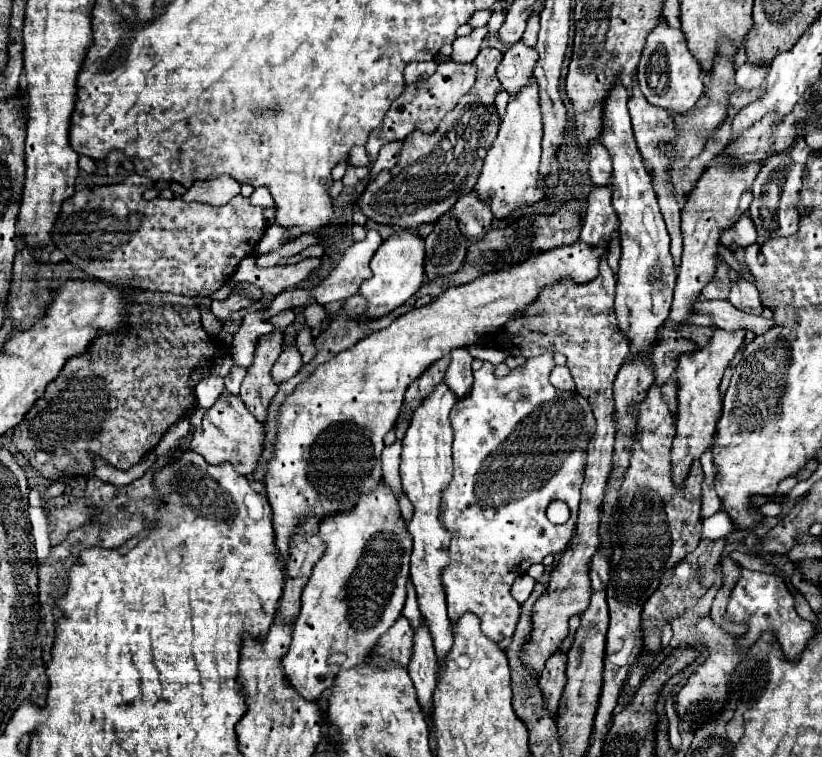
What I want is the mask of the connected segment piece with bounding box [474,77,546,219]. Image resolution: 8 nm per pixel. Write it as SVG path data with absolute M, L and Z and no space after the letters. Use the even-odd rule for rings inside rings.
M530 77L528 85L522 87L516 95L510 97L506 105L506 113L500 123L498 137L494 145L488 149L484 159L484 167L480 171L476 193L490 207L494 217L502 219L514 213L522 203L536 203L546 195L544 177L540 177L540 141L542 141L542 109L540 109L540 93L536 77Z

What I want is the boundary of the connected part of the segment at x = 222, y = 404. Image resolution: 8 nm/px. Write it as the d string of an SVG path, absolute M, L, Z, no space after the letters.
M224 391L218 395L216 403L210 409L204 409L202 425L192 431L190 439L190 449L200 453L208 463L216 465L222 461L230 461L232 465L240 467L240 473L250 475L256 469L258 457L262 453L262 443L264 443L264 427L256 417L244 407L242 399Z

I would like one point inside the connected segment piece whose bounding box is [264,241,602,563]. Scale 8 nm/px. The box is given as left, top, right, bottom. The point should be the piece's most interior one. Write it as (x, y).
(330, 432)

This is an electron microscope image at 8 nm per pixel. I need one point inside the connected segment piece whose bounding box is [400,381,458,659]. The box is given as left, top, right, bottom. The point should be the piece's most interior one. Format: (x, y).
(426, 466)

